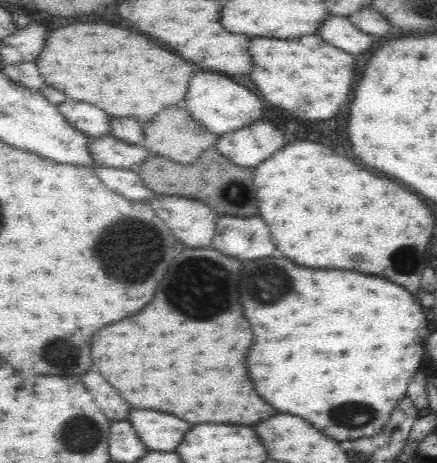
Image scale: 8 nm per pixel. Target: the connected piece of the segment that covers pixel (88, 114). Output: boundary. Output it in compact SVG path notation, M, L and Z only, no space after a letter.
M66 99L57 105L57 110L68 125L80 131L88 139L98 139L98 137L110 135L108 125L110 117L104 111L100 111L98 107Z

